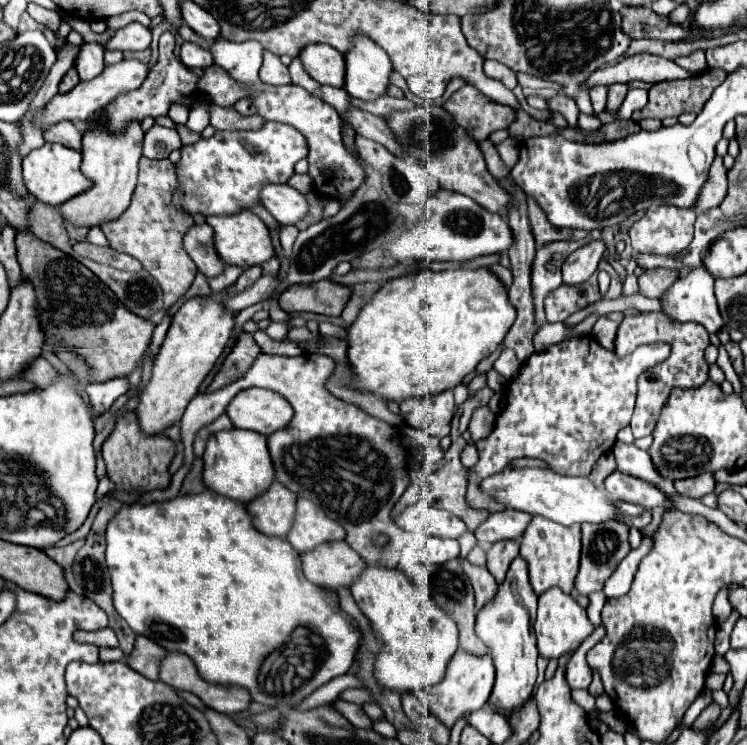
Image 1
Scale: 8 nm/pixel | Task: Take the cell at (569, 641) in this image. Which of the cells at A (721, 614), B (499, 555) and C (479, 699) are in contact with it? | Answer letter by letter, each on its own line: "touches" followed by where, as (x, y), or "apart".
A: apart
B: apart
C: apart

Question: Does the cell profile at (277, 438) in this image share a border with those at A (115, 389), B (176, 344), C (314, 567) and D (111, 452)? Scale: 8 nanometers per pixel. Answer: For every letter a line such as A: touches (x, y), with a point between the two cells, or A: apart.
A: apart
B: touches (186, 407)
C: touches (355, 551)
D: touches (158, 488)

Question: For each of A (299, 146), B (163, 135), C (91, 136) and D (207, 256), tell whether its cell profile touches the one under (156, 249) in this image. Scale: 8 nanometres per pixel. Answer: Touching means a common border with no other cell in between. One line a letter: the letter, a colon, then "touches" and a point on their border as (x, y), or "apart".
A: touches (175, 193)
B: touches (154, 159)
C: touches (131, 196)
D: touches (186, 251)

